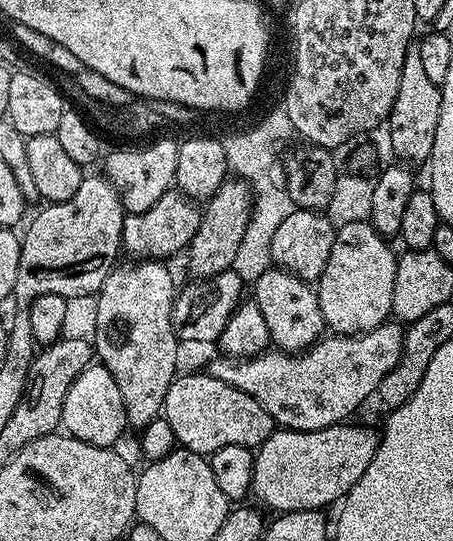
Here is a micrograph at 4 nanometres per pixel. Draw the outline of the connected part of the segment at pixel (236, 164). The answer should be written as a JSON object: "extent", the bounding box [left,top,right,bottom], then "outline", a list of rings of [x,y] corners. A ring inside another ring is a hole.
{"extent":[222,108,301,283],"outline":[[[282,108],[271,110],[253,129],[233,133],[222,138],[224,159],[229,171],[240,178],[248,180],[256,191],[250,214],[247,233],[239,243],[238,252],[232,261],[231,270],[239,274],[246,283],[254,283],[272,266],[270,257],[271,239],[284,218],[293,212],[294,205],[284,186],[273,185],[273,167],[275,161],[284,156],[288,147],[301,139],[301,134],[292,124]],[[291,141],[291,142],[290,142]],[[257,190],[259,191],[257,195]]]}

